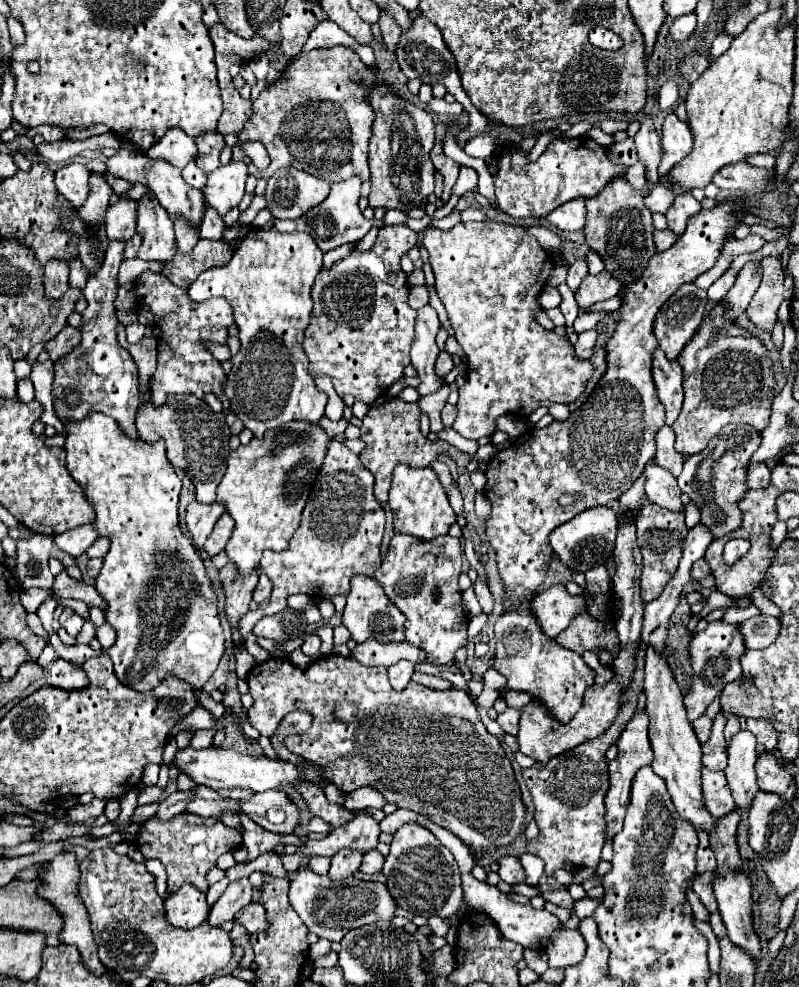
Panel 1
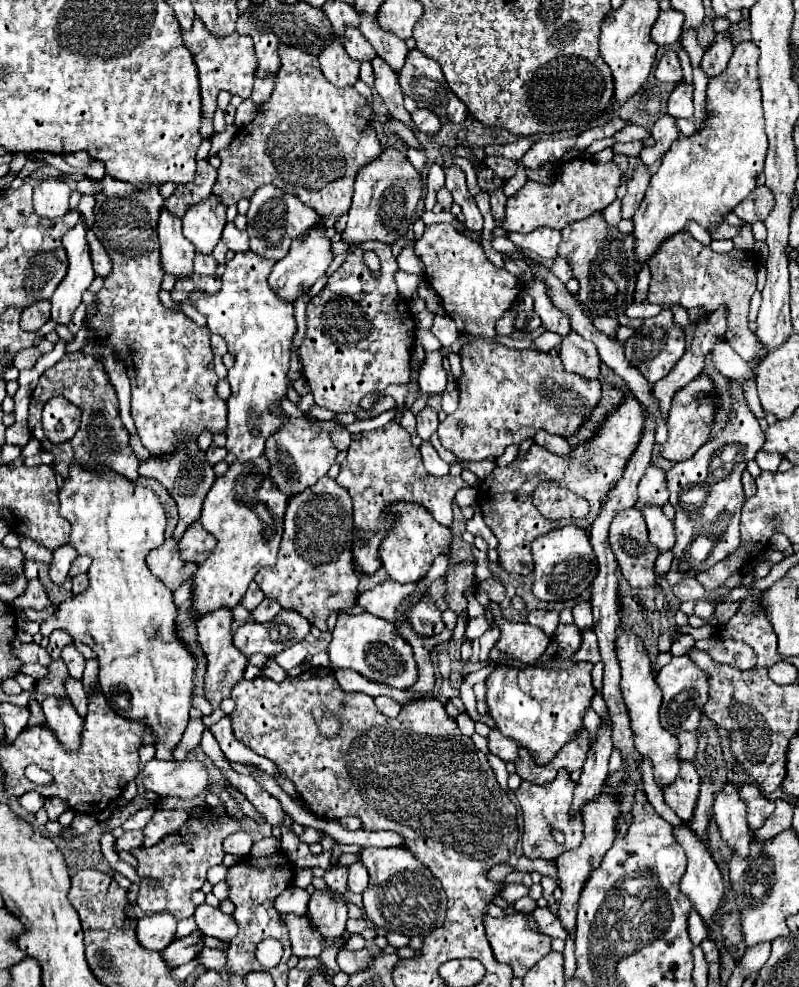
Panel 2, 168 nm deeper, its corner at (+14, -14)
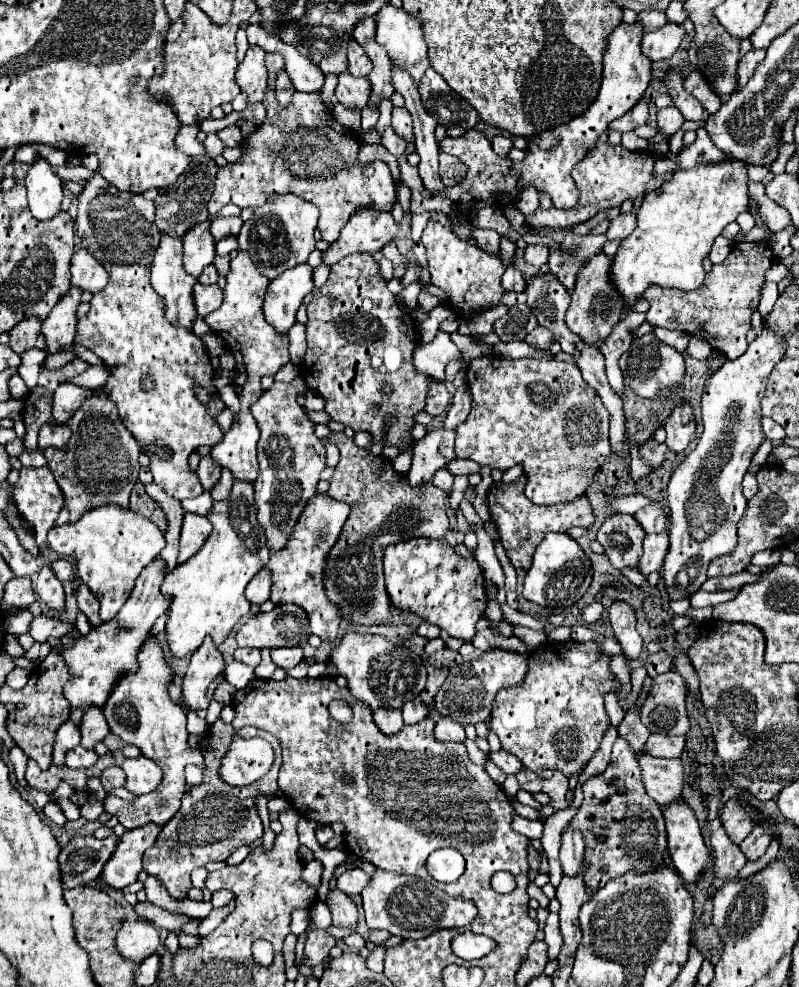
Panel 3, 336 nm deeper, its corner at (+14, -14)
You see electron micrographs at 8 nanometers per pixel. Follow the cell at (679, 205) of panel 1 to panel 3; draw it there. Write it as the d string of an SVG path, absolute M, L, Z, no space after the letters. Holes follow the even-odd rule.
M739 242L721 264L713 264L711 272L705 274L703 284L693 292L649 286L645 290L645 298L651 304L647 322L703 338L713 350L723 352L729 360L735 360L747 348L745 334L751 328L751 312L759 304L759 288L765 282L765 270L771 266L771 262L773 254L769 244Z

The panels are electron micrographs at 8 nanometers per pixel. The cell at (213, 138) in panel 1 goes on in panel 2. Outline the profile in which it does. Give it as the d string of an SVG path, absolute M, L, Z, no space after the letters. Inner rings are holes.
M199 160L197 162L197 176L189 184L179 184L175 192L165 200L165 210L171 212L177 218L183 218L185 212L197 204L205 202L211 196L211 188L217 180L217 170L207 162Z

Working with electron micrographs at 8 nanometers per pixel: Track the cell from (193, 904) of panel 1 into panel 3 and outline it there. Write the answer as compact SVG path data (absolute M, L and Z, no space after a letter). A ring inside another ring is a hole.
M147 920L125 922L117 934L117 950L133 962L143 962L147 956L155 954L159 944L159 932Z

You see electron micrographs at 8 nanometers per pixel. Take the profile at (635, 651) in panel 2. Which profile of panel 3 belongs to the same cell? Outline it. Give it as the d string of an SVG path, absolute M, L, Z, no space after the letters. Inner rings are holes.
M615 602L609 608L609 620L613 626L615 638L623 648L623 654L629 660L637 660L643 650L643 638L637 632L637 618L633 608L625 602Z

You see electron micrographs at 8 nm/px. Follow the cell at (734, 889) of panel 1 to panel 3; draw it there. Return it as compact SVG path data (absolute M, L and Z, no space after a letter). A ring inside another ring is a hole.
M677 802L677 804L667 806L663 810L663 816L665 816L665 824L667 824L669 852L671 852L671 858L675 862L675 868L677 868L679 876L693 886L707 872L709 864L713 864L713 858L709 856L709 848L703 842L703 836L701 836L697 818L695 818L693 810L685 802Z

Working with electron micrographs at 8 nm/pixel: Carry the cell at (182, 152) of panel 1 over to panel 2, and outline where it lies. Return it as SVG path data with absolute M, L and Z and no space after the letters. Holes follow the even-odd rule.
M105 176L101 180L103 194L95 194L95 224L93 232L105 246L113 270L107 276L103 288L97 296L97 310L87 314L87 324L95 332L101 346L113 348L115 356L125 364L127 376L131 380L131 416L135 420L141 444L151 456L163 458L177 452L185 440L197 440L201 432L225 434L227 430L227 404L217 396L217 374L213 370L213 354L209 346L211 332L197 326L191 318L179 312L171 312L159 300L161 288L161 268L157 268L157 222L163 208L163 196L157 186L137 188L121 180Z

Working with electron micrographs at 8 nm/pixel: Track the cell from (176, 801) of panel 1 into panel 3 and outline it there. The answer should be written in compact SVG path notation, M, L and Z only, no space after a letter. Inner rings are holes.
M111 834L105 840L97 840L93 836L73 836L71 842L59 854L61 878L67 888L87 884L97 878L103 866L109 862L117 848L119 836Z

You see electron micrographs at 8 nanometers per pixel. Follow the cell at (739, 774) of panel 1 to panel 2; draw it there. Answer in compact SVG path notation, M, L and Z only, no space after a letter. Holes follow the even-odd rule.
M719 794L713 806L715 822L719 826L721 838L729 844L729 848L741 858L749 856L751 832L745 824L745 804L741 804L739 794Z

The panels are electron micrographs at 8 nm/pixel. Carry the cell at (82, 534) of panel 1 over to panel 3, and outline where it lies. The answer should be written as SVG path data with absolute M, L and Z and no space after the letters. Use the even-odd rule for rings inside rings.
M49 566L41 568L41 572L37 574L37 578L33 582L33 588L35 588L37 596L41 600L45 600L51 610L63 610L65 608L65 604L63 604L65 594L63 594L61 580L57 580L57 576L53 576L53 570Z

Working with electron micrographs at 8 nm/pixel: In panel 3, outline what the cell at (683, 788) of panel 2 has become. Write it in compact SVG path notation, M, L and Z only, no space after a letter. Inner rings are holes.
M639 756L637 760L643 772L645 790L661 808L681 800L685 770L679 758Z

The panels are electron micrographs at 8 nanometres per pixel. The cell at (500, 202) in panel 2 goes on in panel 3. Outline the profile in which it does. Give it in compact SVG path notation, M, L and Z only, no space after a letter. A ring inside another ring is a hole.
M501 236L501 260L505 266L509 266L513 252L515 252L515 244L507 236Z

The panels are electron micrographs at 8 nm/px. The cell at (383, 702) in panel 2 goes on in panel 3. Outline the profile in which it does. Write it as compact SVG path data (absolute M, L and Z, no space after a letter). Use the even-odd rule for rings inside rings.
M377 708L373 712L373 720L375 720L377 728L381 728L381 732L387 736L397 734L403 728L401 710L397 710L397 708Z

